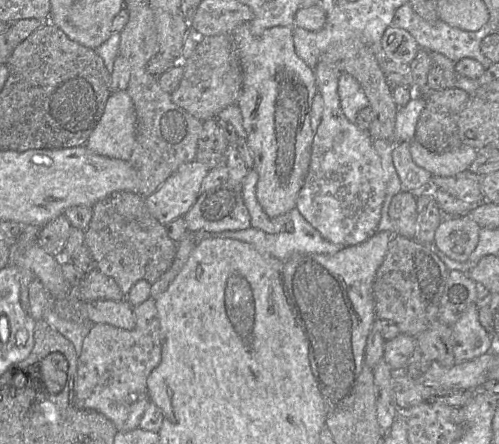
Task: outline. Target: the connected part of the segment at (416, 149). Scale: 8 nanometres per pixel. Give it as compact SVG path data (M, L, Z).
M416 139L410 141L413 161L432 176L451 177L469 169L479 152L473 147L462 145L452 151L435 153L422 146Z

